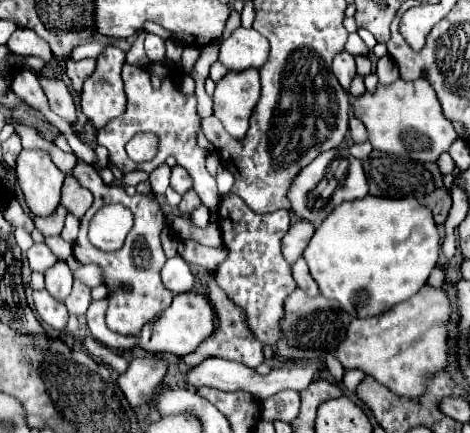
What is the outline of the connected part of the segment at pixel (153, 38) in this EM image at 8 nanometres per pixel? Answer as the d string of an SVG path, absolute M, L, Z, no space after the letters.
M149 33L145 39L145 51L153 63L159 63L165 59L165 41L161 37Z

